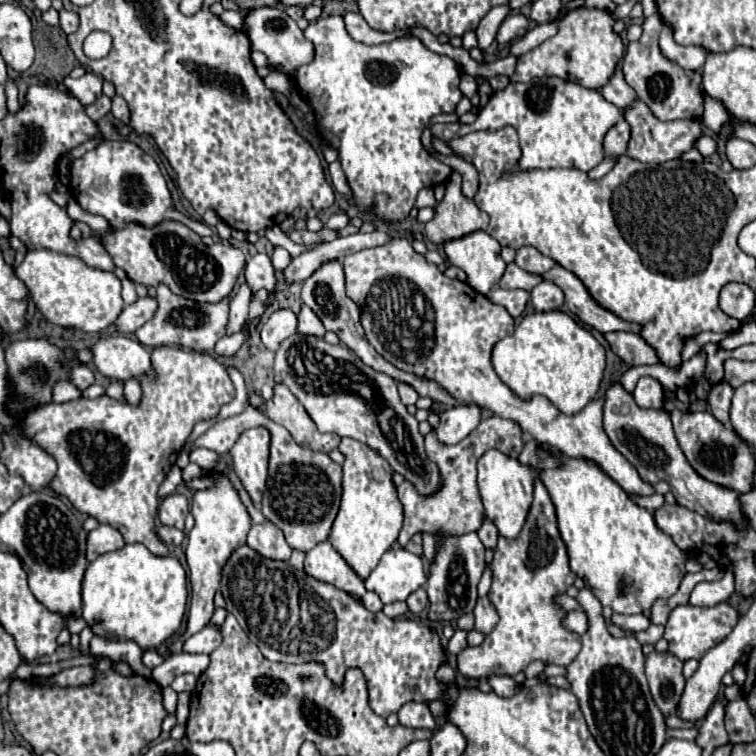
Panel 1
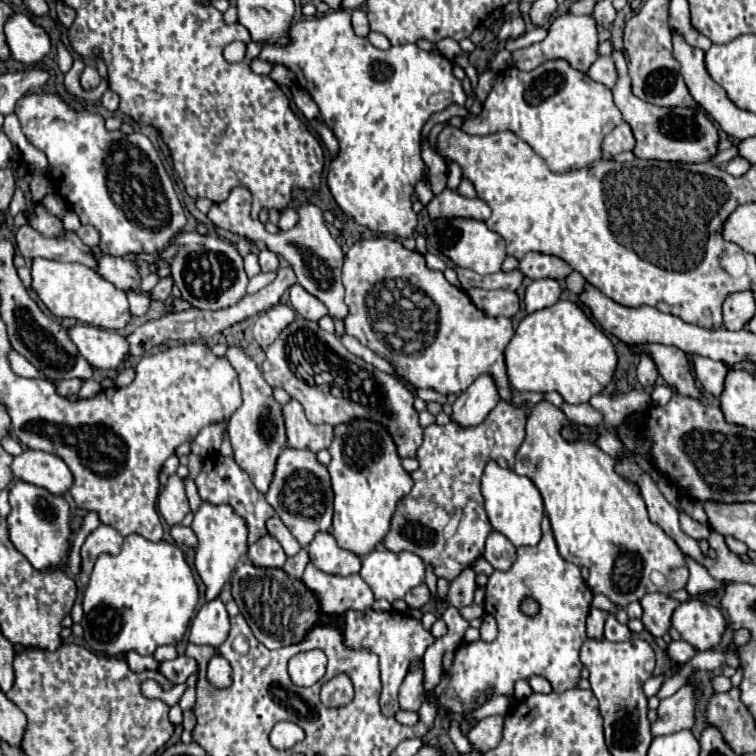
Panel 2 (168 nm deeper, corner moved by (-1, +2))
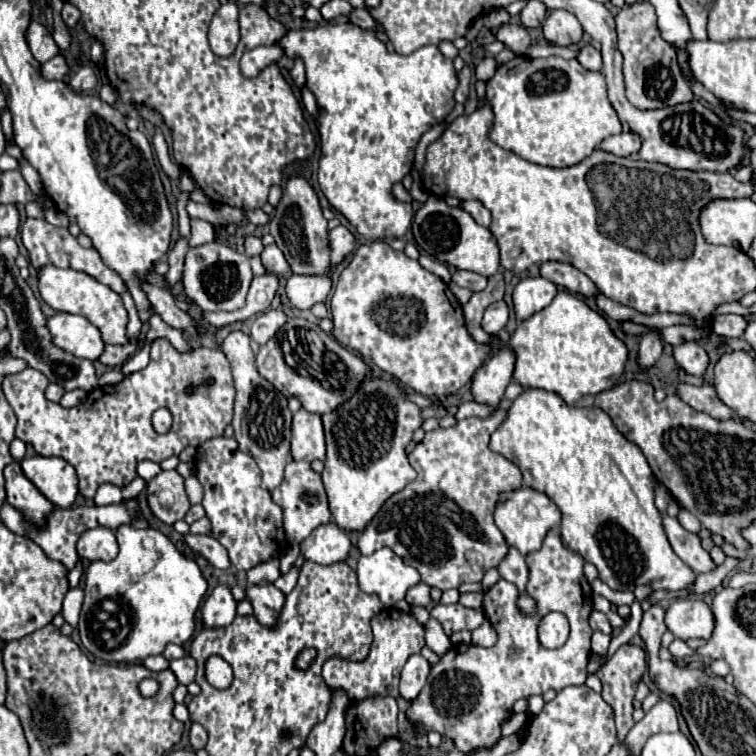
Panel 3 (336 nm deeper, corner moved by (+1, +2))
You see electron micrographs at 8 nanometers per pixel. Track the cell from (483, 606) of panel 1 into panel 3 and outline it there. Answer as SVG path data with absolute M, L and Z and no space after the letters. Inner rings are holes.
M485 622L485 624L481 624L477 630L471 632L471 638L473 638L473 644L475 644L475 646L485 646L485 648L489 648L489 646L493 646L493 644L497 642L497 632L493 630L491 622Z

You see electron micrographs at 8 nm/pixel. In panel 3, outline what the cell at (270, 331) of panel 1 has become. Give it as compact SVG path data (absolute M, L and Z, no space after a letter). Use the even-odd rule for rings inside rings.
M269 310L269 312L265 312L265 314L261 314L261 316L255 318L255 322L251 324L249 334L251 334L251 338L257 344L265 344L285 324L285 320L287 320L285 312L281 312L281 310Z

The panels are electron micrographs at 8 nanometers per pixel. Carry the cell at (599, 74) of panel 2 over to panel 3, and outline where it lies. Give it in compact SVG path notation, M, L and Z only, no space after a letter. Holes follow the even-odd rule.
M583 44L583 46L579 48L577 60L581 62L581 66L583 66L583 68L593 70L593 72L601 70L601 66L603 66L603 62L601 62L601 54L599 54L591 44Z

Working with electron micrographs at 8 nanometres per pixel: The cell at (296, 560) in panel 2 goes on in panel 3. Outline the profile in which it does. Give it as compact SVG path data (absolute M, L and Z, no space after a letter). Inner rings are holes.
M293 566L289 574L283 574L283 576L279 576L279 580L275 580L273 584L275 584L275 586L281 590L281 592L289 594L289 592L295 588L295 584L297 584L297 578L299 578L299 572L297 572L297 568Z

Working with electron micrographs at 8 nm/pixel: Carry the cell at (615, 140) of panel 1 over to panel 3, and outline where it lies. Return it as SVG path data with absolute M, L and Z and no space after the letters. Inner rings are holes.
M621 132L617 136L609 136L599 144L601 150L611 152L615 156L631 156L633 152L639 152L641 138L633 132Z

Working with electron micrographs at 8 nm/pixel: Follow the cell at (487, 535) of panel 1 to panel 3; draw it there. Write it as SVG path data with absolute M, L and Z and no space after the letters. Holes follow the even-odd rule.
M509 548L509 554L505 556L505 560L499 564L499 574L503 580L507 582L513 582L519 590L523 590L527 586L527 580L529 580L529 568L527 568L527 562L525 558L515 550L515 548Z

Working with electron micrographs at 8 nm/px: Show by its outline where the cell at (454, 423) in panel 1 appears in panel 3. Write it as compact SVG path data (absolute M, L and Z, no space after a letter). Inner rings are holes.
M509 346L499 348L473 376L471 392L477 402L483 404L499 404L507 384L513 380L515 354Z

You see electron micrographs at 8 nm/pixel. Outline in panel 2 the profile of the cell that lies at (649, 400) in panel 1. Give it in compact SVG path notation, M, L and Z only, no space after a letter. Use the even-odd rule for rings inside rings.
M643 356L643 358L641 358L641 364L637 366L637 378L639 378L639 382L641 382L645 388L649 388L649 386L655 384L657 376L659 376L659 372L657 372L653 360L651 360L649 356Z

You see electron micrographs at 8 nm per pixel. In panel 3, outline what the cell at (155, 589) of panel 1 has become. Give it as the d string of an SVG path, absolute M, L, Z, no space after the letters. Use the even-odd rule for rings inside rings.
M121 524L115 532L119 554L111 562L95 560L85 572L85 602L79 618L83 646L103 662L129 664L147 656L163 654L167 644L185 644L195 634L195 614L207 592L207 580L195 560L185 558L173 542L155 528L135 528Z

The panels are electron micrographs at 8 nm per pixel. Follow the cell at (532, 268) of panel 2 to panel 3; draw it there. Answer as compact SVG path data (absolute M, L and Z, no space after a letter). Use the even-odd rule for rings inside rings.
M565 262L541 264L541 276L551 280L557 286L561 286L573 294L581 294L585 298L595 298L599 294L597 286L583 272L579 272L575 266L565 264Z

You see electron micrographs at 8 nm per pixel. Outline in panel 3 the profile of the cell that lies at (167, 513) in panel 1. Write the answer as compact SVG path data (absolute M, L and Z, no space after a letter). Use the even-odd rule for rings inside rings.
M161 470L147 484L147 504L151 512L165 524L181 520L189 510L185 480L177 470Z

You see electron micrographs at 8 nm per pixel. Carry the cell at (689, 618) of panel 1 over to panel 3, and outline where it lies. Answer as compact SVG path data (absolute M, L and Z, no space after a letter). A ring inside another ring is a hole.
M677 598L665 612L665 624L675 638L709 638L715 626L711 608L699 598Z

